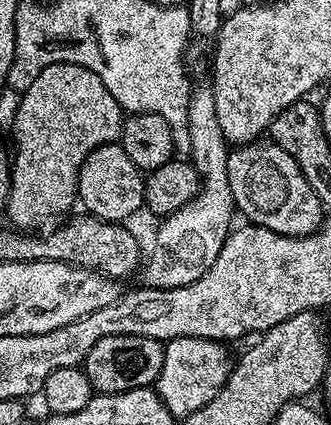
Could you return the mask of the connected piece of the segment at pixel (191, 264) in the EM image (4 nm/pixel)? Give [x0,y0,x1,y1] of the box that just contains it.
[142,83,236,288]

